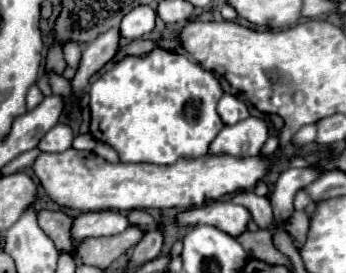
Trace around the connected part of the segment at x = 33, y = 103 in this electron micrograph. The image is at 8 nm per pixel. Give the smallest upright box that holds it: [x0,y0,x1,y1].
[26,84,44,110]

